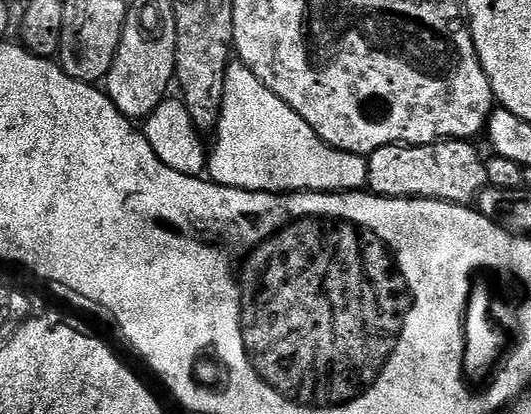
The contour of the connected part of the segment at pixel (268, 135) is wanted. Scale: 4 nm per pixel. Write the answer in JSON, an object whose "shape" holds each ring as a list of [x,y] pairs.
{"shape":[[[232,61],[227,66],[225,97],[217,128],[219,135],[219,175],[217,182],[222,187],[236,187],[242,191],[269,191],[290,193],[292,191],[329,191],[346,193],[367,187],[367,160],[364,156],[330,147],[307,122],[281,97],[274,95],[244,63]]]}

